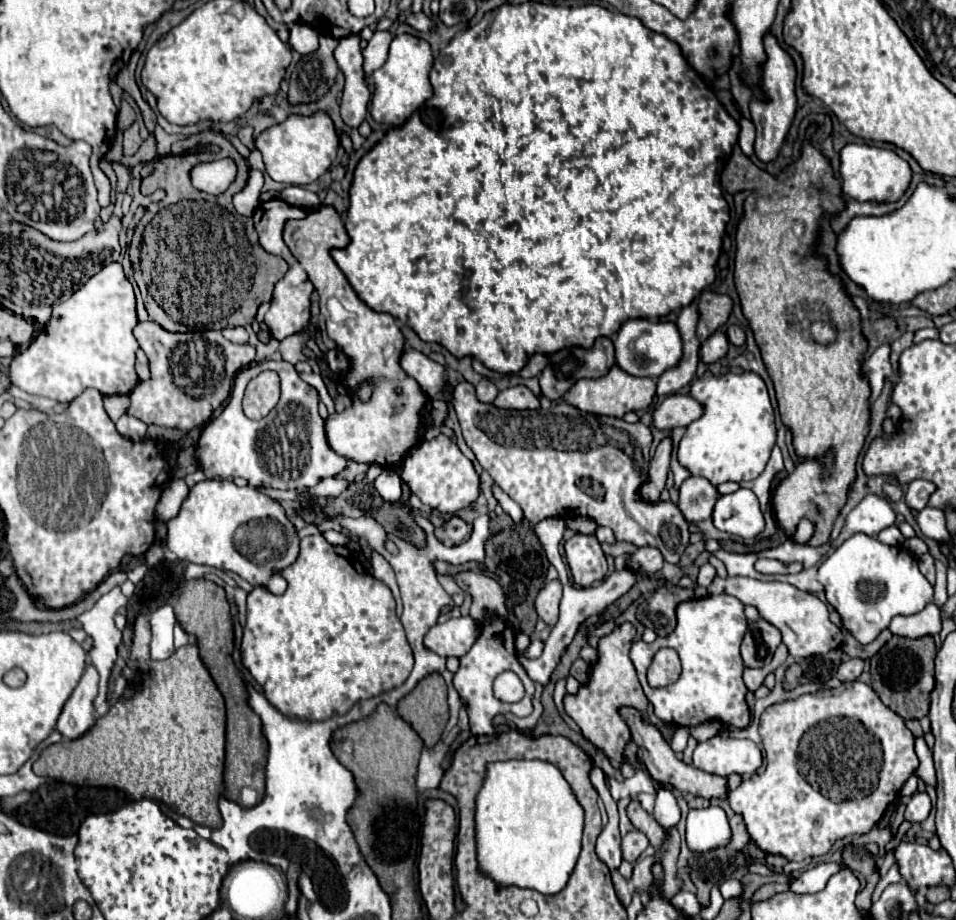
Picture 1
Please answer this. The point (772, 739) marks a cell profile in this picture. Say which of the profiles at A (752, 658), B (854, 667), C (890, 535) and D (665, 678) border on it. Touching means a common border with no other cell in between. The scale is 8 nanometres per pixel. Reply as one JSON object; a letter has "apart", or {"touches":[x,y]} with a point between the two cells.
{"A":"apart","B":{"touches":[848,681]},"C":"apart","D":"apart"}

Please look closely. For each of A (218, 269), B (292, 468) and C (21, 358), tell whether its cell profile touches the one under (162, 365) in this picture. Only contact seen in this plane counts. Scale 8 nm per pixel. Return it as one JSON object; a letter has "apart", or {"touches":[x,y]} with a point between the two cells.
{"A":{"touches":[183,332]},"B":{"touches":[232,382]},"C":{"touches":[134,335]}}

